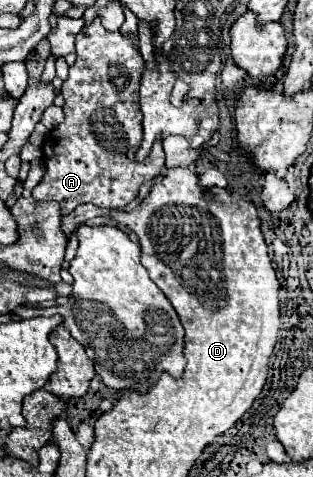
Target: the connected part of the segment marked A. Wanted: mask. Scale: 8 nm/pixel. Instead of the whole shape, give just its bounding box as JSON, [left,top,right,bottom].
[32,17,164,215]

